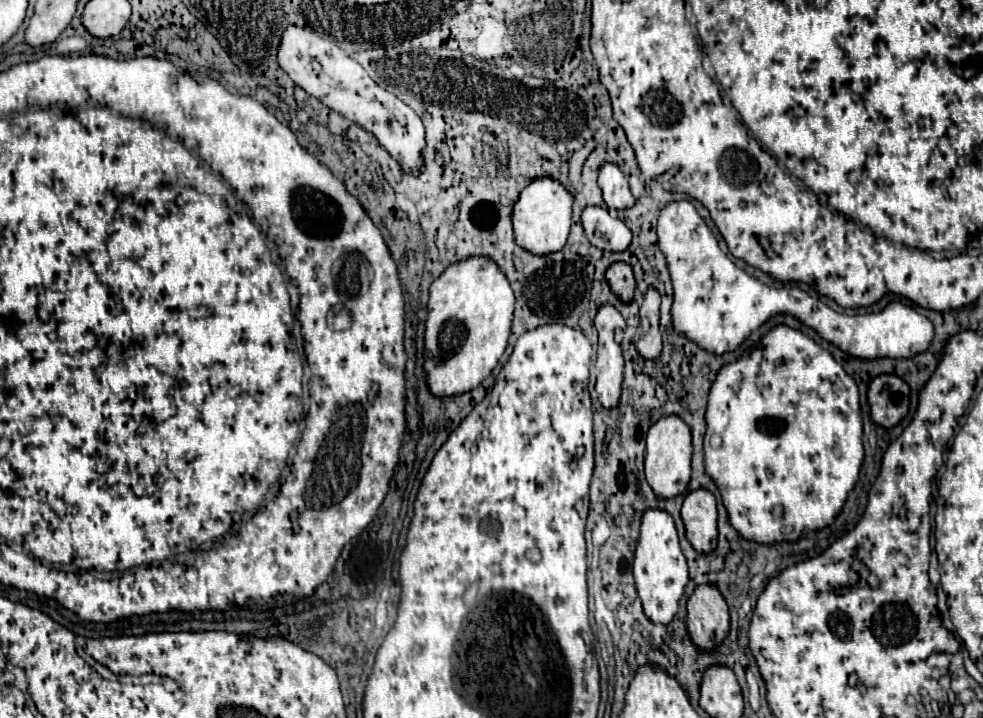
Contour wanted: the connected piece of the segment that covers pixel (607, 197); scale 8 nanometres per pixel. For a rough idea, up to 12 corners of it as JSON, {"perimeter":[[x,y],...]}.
{"perimeter":[[614,163],[598,171],[598,185],[610,209],[634,205],[628,179]]}

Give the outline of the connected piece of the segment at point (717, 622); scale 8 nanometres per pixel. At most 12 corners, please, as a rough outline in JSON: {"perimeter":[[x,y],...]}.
{"perimeter":[[698,585],[686,615],[692,643],[712,651],[728,635],[728,603]]}

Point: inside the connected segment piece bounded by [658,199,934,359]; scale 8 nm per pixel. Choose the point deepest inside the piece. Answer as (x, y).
(717, 305)

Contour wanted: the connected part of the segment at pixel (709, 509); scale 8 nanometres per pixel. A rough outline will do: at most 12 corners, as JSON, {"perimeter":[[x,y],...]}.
{"perimeter":[[690,491],[682,505],[686,537],[700,553],[718,545],[716,497]]}

